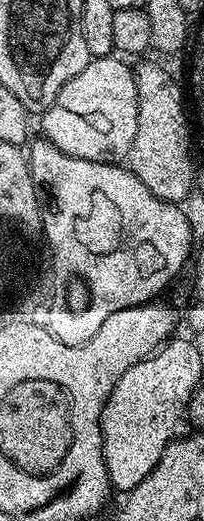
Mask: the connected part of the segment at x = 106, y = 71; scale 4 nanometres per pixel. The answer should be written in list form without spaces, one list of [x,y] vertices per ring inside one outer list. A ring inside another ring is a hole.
[[[121,57],[90,58],[89,63],[67,85],[59,89],[59,97],[40,116],[44,138],[56,145],[63,153],[71,157],[79,157],[96,163],[120,164],[131,149],[131,141],[135,141],[135,127],[139,125],[139,101],[135,89],[134,68],[128,67]]]

